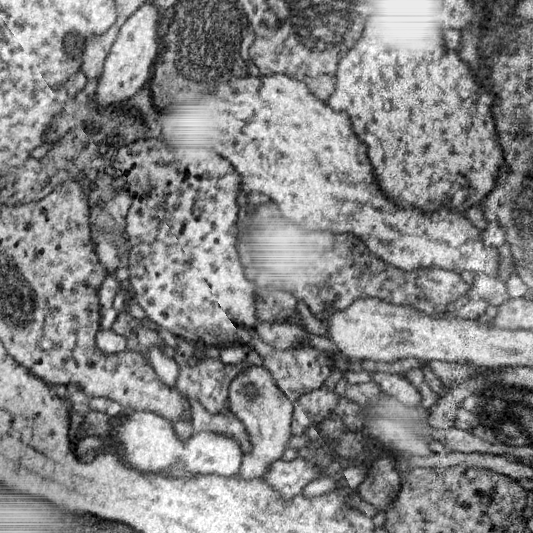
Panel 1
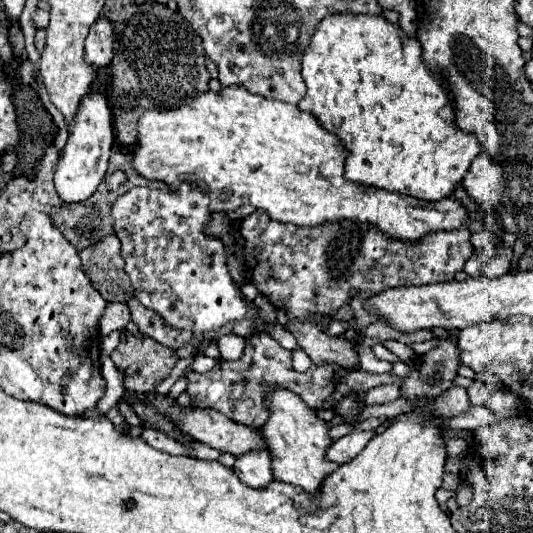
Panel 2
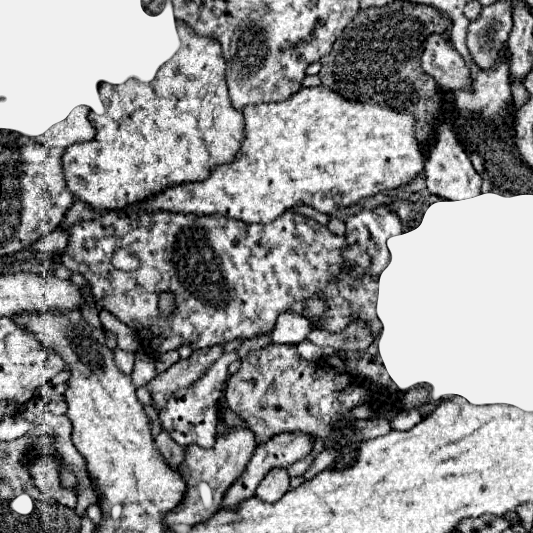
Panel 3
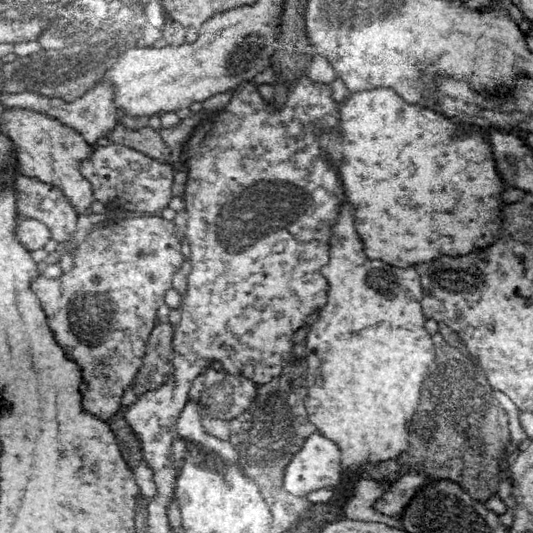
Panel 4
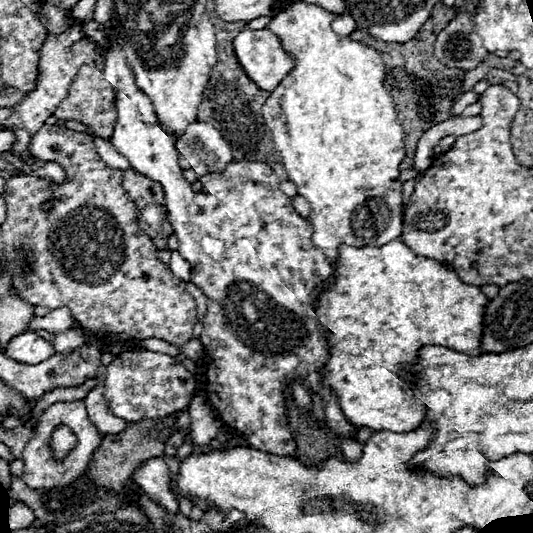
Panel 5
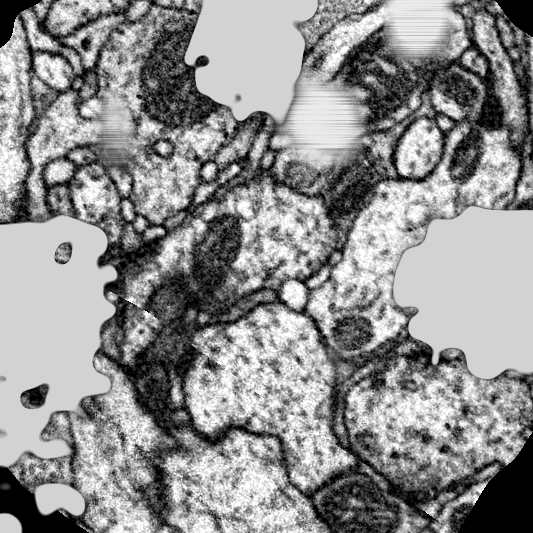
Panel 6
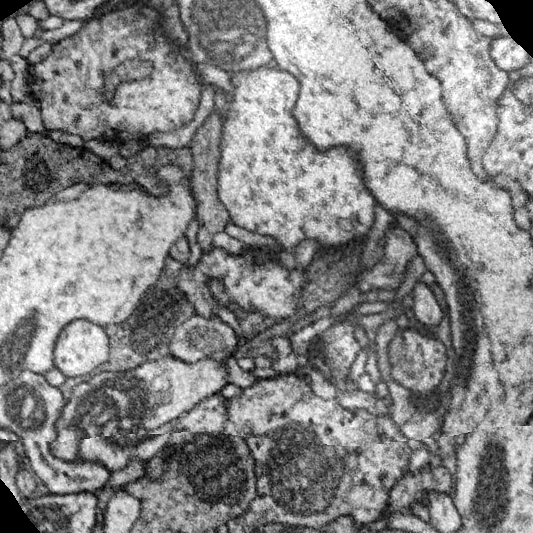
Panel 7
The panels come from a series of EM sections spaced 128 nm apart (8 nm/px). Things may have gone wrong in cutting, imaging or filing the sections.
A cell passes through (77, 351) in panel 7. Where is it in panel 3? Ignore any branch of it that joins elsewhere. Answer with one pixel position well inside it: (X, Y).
(448, 172)

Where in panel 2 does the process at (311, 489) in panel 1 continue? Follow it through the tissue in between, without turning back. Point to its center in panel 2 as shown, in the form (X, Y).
(294, 434)

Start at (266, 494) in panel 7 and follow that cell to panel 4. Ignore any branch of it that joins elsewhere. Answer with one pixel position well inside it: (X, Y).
(101, 312)

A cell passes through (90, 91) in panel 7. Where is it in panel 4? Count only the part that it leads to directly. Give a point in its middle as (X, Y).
(502, 300)

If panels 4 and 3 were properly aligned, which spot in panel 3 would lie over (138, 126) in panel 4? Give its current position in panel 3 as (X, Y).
(146, 414)

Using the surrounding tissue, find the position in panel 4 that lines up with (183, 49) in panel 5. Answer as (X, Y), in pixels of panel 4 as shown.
(223, 485)

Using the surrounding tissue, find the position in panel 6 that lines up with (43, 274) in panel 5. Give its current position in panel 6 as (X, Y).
(135, 64)

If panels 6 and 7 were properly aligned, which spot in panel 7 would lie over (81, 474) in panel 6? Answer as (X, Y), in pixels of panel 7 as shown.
(486, 110)

